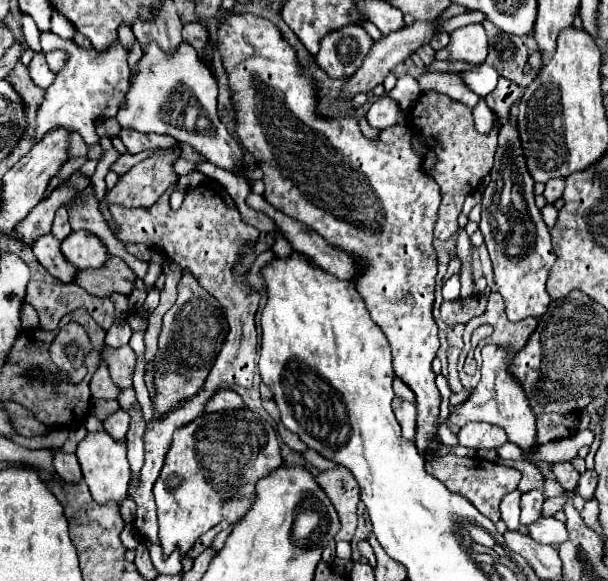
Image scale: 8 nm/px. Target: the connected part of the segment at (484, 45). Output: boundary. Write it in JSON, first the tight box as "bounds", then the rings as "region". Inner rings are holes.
{"bounds":[436,23,488,63],"region":[[[480,23],[464,25],[450,33],[450,43],[442,51],[436,51],[436,59],[462,59],[470,63],[482,63],[488,53],[488,39]]]}

